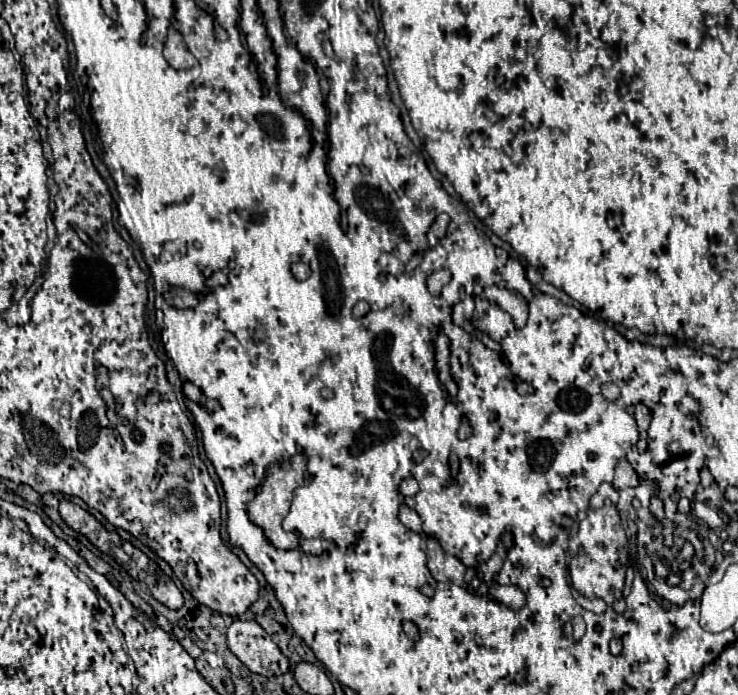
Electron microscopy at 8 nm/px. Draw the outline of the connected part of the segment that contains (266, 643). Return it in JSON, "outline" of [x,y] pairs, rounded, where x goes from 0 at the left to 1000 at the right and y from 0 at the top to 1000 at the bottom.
{"outline":[[[318,892],[308,904],[310,935],[346,970],[362,970],[367,955],[378,955],[381,967],[392,964],[392,950],[381,941],[378,929],[364,918],[364,912],[346,895]]]}

